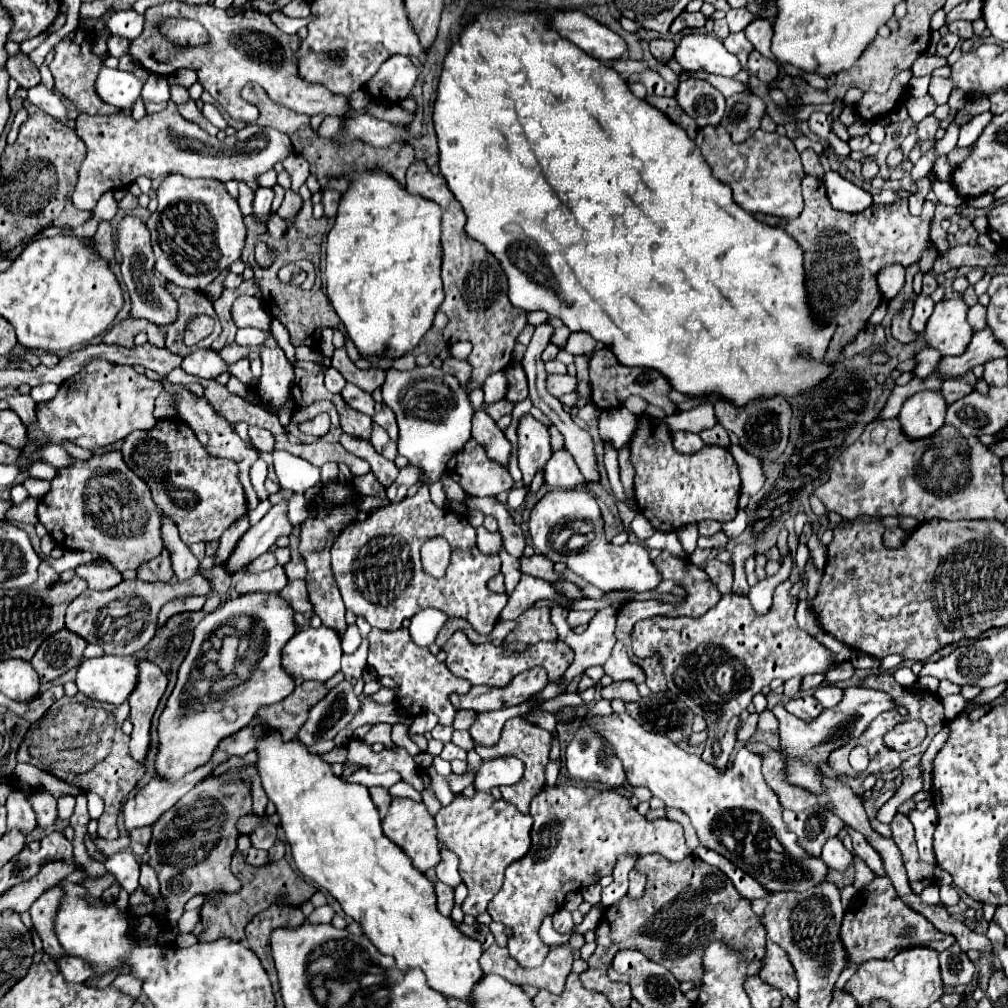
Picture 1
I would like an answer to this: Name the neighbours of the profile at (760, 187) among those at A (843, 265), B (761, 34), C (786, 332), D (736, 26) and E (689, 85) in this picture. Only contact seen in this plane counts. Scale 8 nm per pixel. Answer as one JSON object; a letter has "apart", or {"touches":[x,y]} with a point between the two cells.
{"A":{"touches":[803,201]},"B":"apart","C":{"touches":[721,180]},"D":"apart","E":{"touches":[709,124]}}

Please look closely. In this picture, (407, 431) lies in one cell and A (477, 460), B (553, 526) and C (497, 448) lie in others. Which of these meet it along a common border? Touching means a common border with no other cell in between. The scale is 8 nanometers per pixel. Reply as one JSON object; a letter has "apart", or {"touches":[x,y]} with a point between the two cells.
{"A":{"touches":[456,454]},"B":"apart","C":{"touches":[471,424]}}

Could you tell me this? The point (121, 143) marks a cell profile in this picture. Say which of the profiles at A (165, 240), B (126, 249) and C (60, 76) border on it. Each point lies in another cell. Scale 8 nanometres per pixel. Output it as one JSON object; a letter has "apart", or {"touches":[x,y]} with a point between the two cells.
{"A":{"touches":[194,178]},"B":"apart","C":{"touches":[98,114]}}

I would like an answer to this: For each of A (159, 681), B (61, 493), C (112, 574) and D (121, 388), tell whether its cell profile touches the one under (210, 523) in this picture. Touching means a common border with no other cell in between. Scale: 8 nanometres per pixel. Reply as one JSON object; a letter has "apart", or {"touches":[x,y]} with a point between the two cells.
{"A":"apart","B":{"touches":[141,480]},"C":"apart","D":{"touches":[140,429]}}

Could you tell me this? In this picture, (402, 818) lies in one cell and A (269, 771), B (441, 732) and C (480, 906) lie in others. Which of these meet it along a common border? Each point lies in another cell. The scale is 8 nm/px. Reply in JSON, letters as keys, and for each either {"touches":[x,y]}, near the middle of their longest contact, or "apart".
{"A":{"touches":[400,848]},"B":"apart","C":{"touches":[436,830]}}

